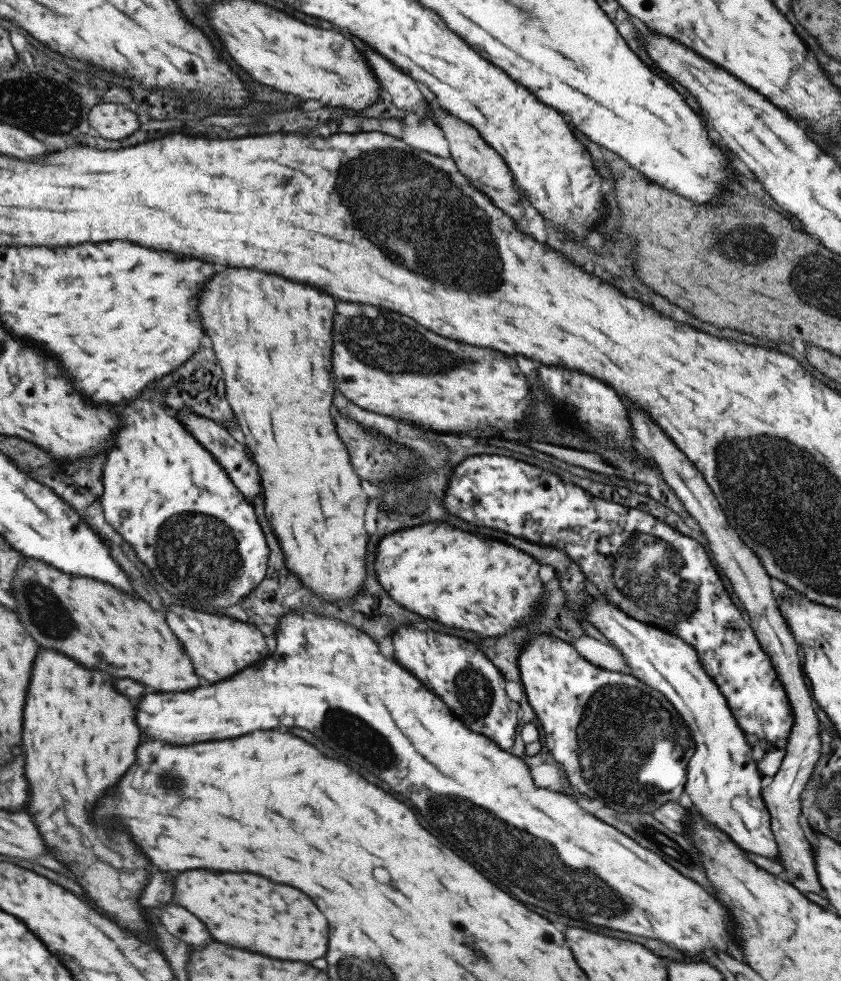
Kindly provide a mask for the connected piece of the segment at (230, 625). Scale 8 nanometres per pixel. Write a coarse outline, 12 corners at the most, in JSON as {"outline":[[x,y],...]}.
{"outline":[[169,606],[195,674],[225,680],[269,654],[263,632]]}

